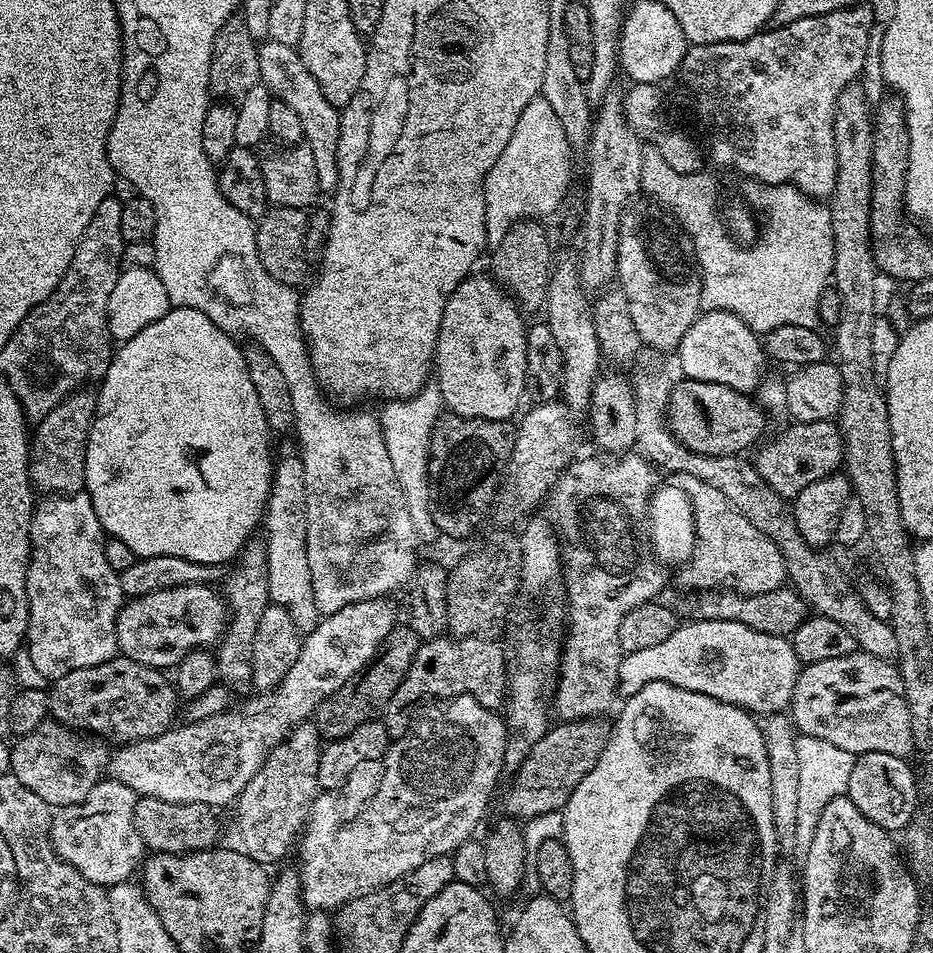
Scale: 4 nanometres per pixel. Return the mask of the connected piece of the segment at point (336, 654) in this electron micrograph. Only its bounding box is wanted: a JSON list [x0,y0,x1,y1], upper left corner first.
[106,598,397,805]

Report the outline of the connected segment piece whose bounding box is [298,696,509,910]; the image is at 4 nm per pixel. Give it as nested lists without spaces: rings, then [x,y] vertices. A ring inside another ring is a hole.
[[[453,696],[451,700],[443,705],[444,708],[437,716],[432,716],[429,720],[420,720],[411,725],[405,736],[393,739],[388,745],[386,754],[381,760],[371,760],[362,762],[354,774],[341,788],[329,788],[321,791],[312,804],[312,809],[308,811],[308,822],[304,825],[302,835],[298,840],[298,852],[300,848],[300,864],[298,871],[300,874],[300,886],[305,905],[312,910],[336,910],[346,901],[354,899],[361,892],[370,892],[374,888],[381,888],[398,878],[402,874],[410,874],[410,870],[418,870],[422,862],[430,862],[430,858],[439,856],[451,856],[462,842],[473,839],[476,827],[484,820],[484,815],[488,812],[488,803],[492,800],[492,791],[496,788],[496,779],[500,772],[505,771],[504,755],[508,745],[508,729],[505,721],[500,720],[495,711],[482,702],[478,702],[473,696]]]

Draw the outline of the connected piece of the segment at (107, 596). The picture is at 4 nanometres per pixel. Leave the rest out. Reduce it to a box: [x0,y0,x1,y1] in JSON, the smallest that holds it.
[26,491,126,682]

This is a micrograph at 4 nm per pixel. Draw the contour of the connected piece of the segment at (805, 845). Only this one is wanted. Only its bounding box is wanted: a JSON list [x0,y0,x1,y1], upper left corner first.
[796,735,854,854]

